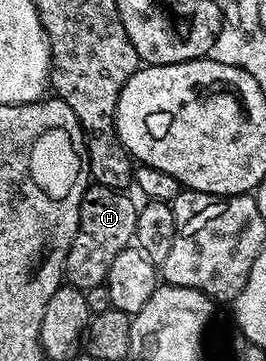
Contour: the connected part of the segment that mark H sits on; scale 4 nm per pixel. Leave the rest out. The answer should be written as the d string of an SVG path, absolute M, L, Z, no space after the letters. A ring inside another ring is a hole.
M89 185L82 196L78 232L68 249L64 261L64 277L67 285L76 290L91 292L108 281L110 264L114 264L118 252L129 249L136 237L137 203L132 203L120 188Z

